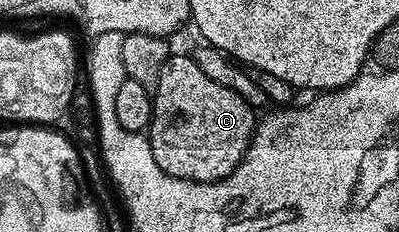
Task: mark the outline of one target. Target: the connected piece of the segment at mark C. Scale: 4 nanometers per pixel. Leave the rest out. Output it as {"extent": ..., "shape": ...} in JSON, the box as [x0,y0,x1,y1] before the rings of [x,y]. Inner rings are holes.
{"extent":[147,56,255,181],"shape":[[[170,56],[158,75],[156,88],[152,90],[153,117],[149,120],[147,136],[155,163],[172,177],[182,177],[188,181],[218,181],[235,171],[249,149],[249,142],[255,128],[254,106],[249,105],[235,91],[219,87],[212,79],[207,79],[203,71],[193,62],[192,56]]]}

